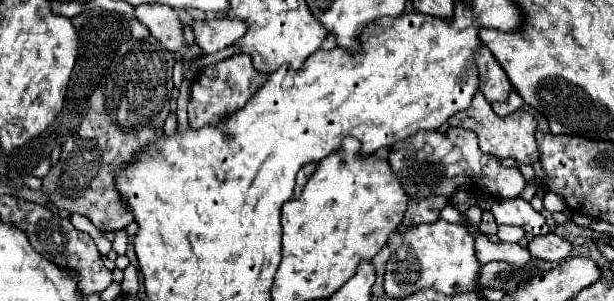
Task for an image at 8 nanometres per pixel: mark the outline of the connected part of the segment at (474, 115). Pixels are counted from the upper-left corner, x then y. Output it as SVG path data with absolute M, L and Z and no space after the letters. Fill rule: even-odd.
M477 91L473 95L473 101L471 101L471 107L461 111L461 113L455 113L449 117L449 125L451 127L463 127L467 131L473 131L477 133L479 137L479 145L481 145L481 151L497 157L497 159L505 159L505 157L513 157L519 165L521 163L535 163L539 161L539 149L537 149L537 143L535 143L535 127L537 127L537 121L531 113L519 109L511 115L505 115L505 117L499 117L491 105L487 103L487 99L483 97L481 91Z

